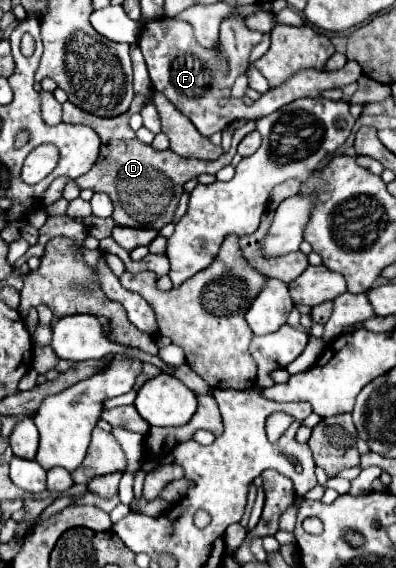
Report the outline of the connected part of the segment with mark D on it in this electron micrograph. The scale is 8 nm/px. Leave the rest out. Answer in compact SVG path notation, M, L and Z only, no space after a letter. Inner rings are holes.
M71 102L63 104L63 122L69 124L85 124L93 128L99 138L101 138L101 150L99 158L93 164L93 168L85 174L79 176L75 182L81 188L91 188L91 190L101 190L109 194L109 198L115 204L117 214L113 214L113 220L117 226L131 226L131 228L157 228L161 230L165 224L173 220L175 208L179 204L179 198L183 194L183 184L199 174L217 174L221 168L231 164L231 158L235 156L237 144L243 140L245 134L255 130L255 122L249 122L247 126L241 126L233 134L233 144L227 154L221 154L217 160L193 160L193 158L181 158L175 152L169 150L153 150L151 146L141 144L135 138L135 132L129 128L129 114L135 112L135 106L115 118L99 118L93 116Z

